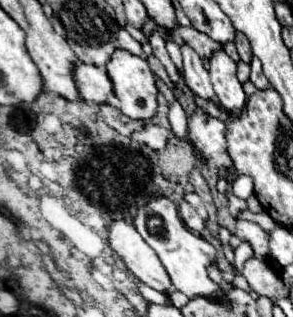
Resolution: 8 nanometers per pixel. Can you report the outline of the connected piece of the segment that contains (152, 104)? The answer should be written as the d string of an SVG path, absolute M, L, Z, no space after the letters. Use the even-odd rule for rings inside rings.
M115 50L105 68L121 112L133 120L151 120L157 114L157 86L147 60L125 50Z

